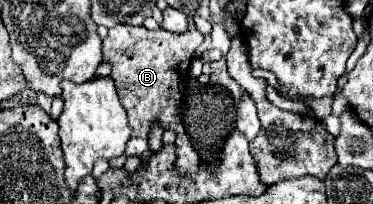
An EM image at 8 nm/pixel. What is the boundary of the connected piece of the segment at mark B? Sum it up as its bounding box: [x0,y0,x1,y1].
[103,26,203,174]

